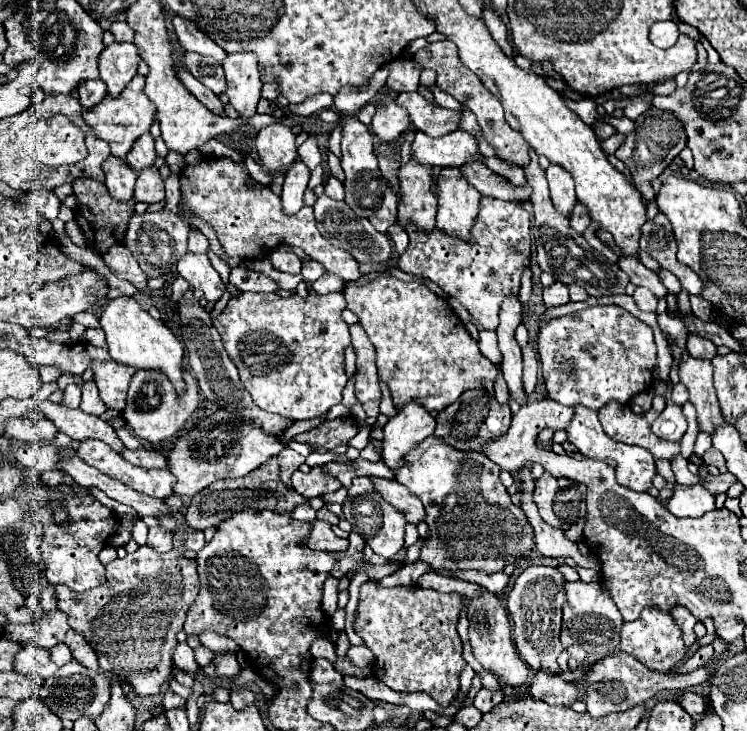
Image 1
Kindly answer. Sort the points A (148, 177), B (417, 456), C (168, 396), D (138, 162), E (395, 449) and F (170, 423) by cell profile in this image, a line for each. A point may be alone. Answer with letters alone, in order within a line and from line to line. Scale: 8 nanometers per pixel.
A
B
C F
D
E

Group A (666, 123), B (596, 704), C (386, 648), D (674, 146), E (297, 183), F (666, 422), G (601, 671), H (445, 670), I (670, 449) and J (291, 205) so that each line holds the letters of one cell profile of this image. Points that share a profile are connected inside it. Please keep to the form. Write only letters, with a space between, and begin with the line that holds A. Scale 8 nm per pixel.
A D
B G
C H
E J
F
I

